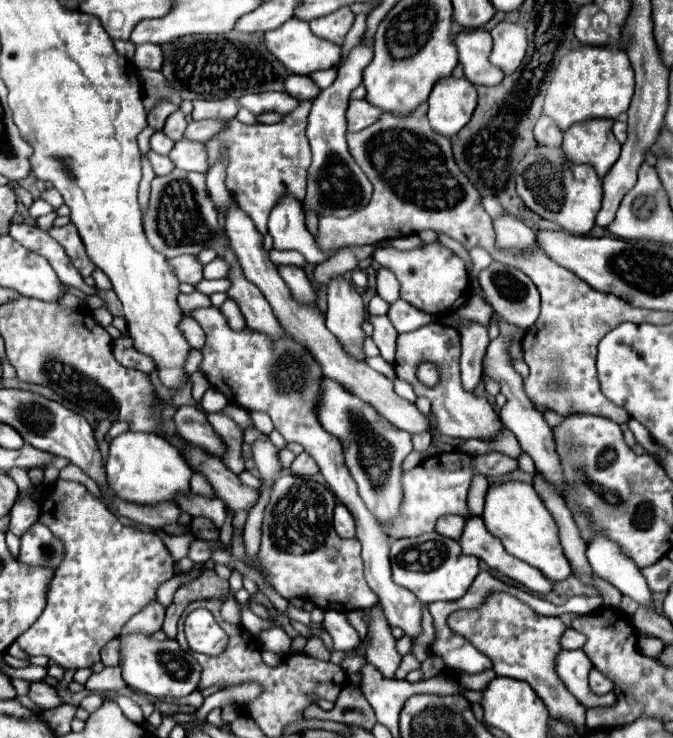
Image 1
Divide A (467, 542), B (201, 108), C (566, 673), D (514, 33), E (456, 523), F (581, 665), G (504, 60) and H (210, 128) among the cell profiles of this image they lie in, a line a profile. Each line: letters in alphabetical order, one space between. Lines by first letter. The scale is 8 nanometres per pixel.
A
B
C F
D G
E
H

